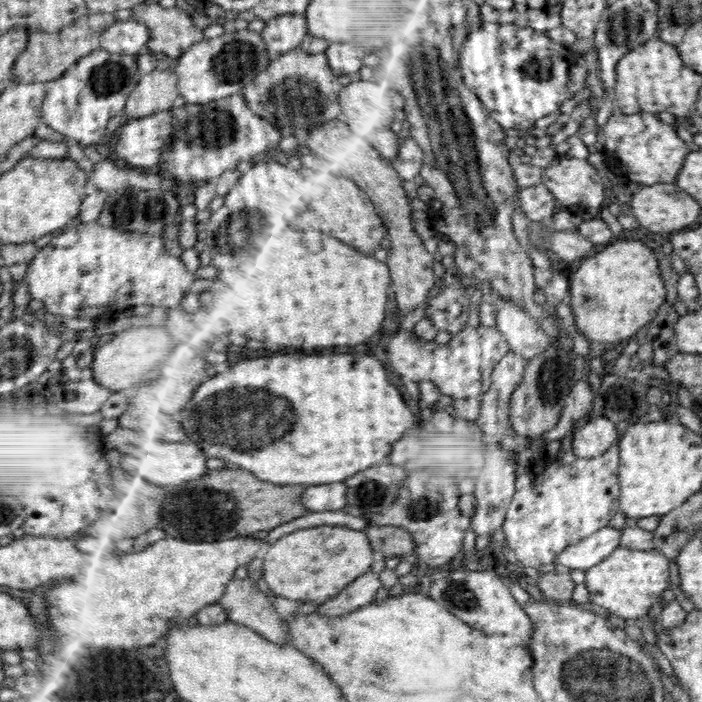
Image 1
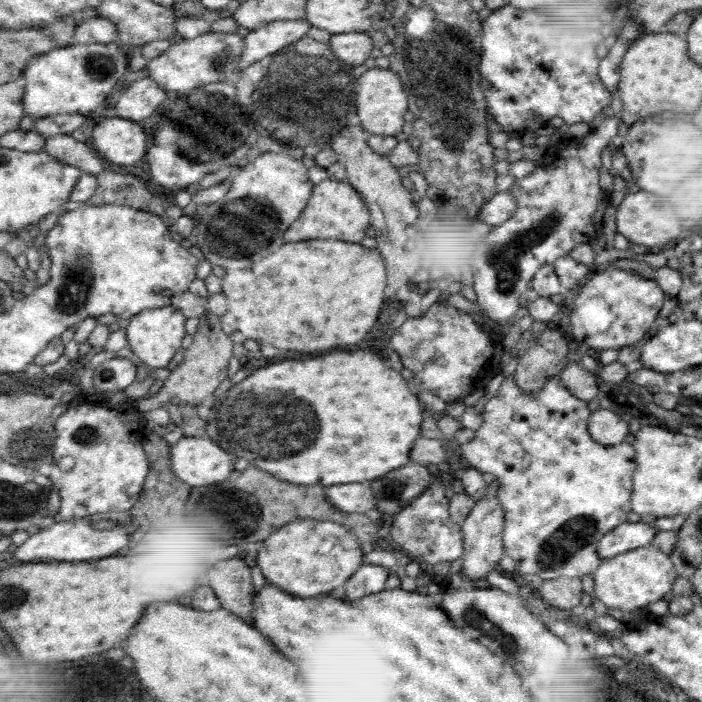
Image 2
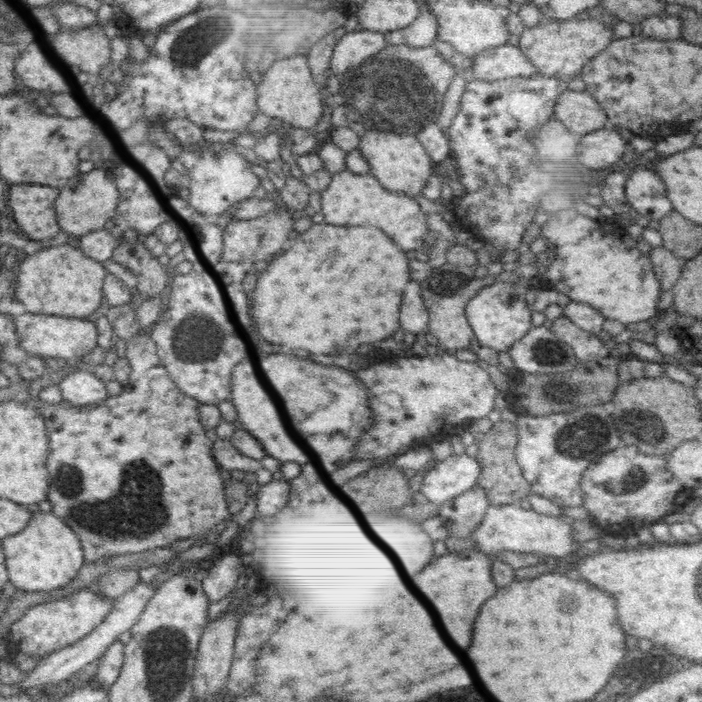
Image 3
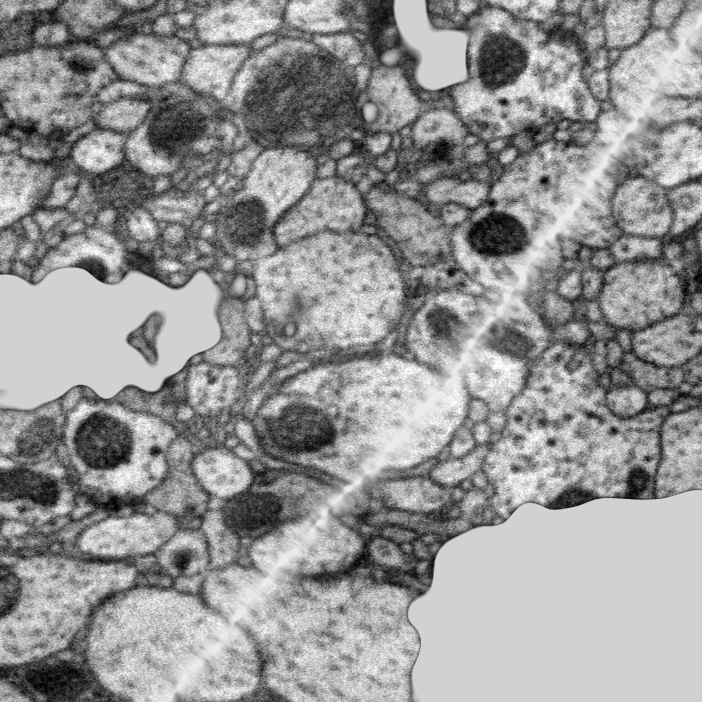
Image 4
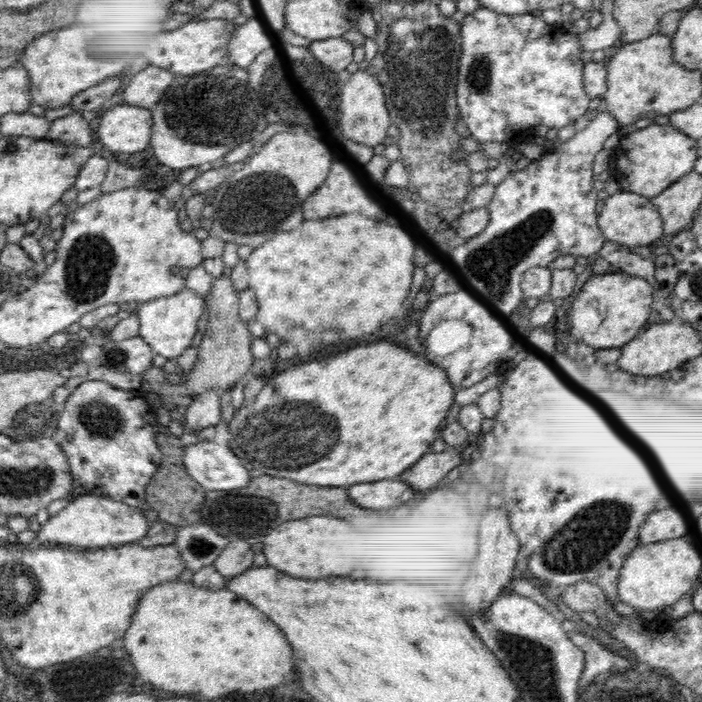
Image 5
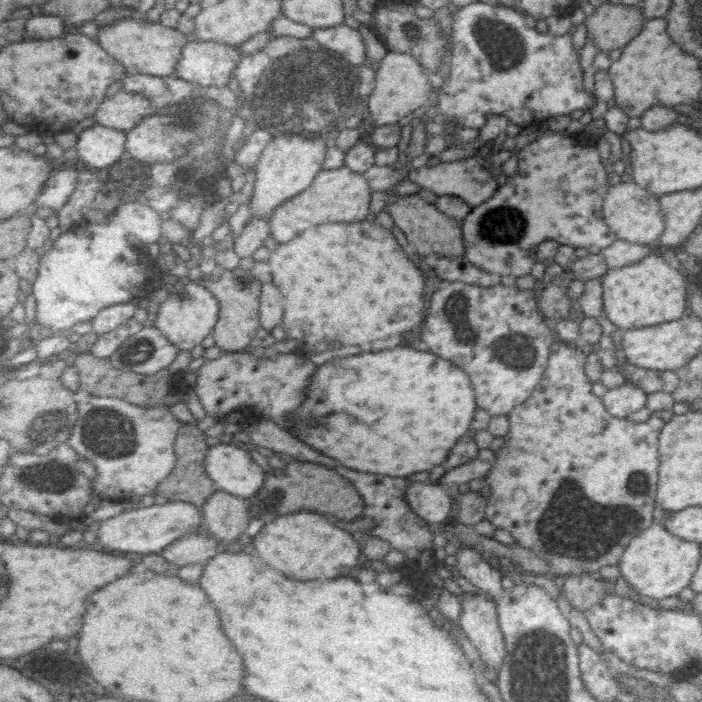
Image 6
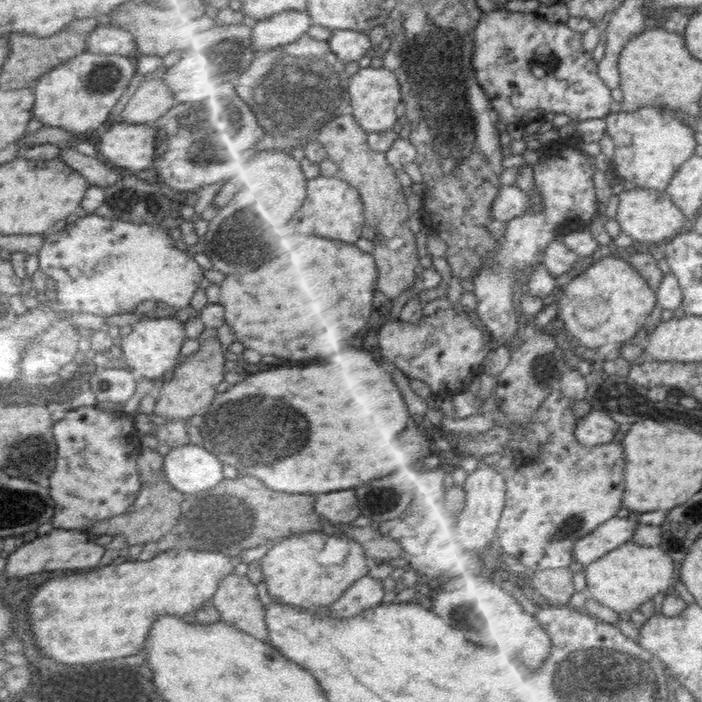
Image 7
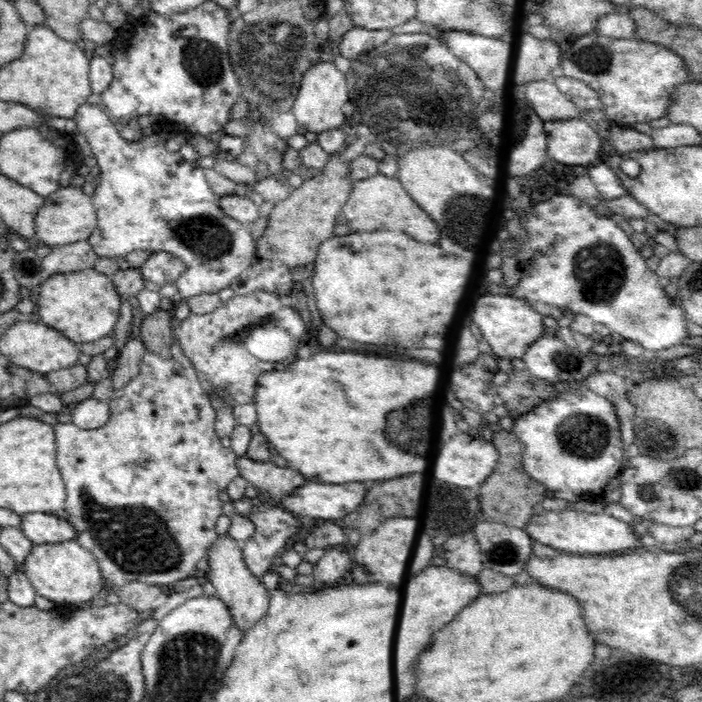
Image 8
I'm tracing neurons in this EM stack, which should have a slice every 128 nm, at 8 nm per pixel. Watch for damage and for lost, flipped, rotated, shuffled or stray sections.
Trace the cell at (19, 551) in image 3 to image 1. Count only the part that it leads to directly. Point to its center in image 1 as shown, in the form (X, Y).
(627, 584)

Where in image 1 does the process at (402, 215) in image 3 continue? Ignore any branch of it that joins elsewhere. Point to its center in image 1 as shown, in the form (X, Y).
(346, 209)

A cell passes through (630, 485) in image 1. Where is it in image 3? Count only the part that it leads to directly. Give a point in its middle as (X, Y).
(0, 453)

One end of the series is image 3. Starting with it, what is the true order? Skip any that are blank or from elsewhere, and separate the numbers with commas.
3, 6, 4, 8, 5, 2, 7, 1

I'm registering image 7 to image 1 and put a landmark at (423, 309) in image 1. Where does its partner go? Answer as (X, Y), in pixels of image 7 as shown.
(404, 304)

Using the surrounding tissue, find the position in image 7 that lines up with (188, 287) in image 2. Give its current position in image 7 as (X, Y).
(191, 294)

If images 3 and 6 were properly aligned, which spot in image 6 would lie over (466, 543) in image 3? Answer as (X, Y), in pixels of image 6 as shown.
(225, 536)

